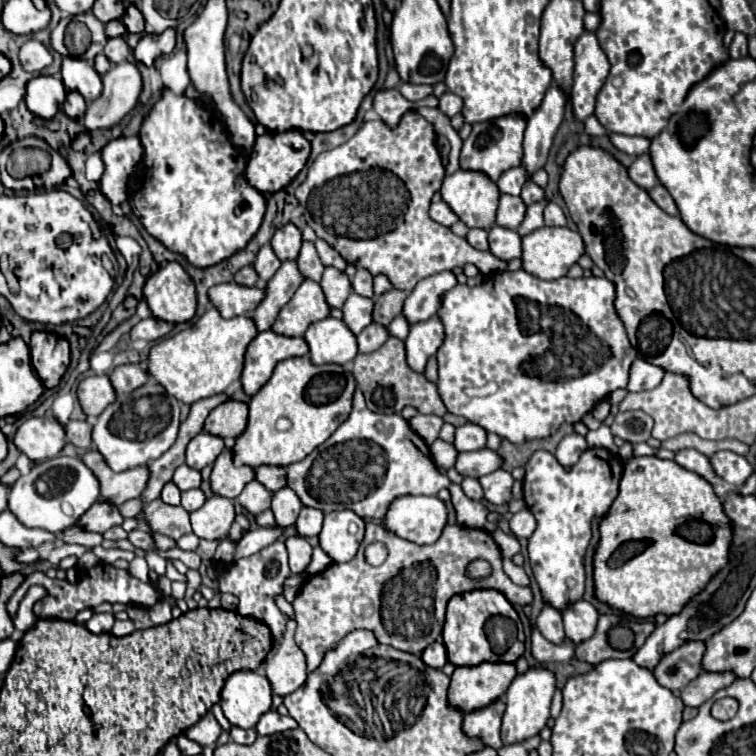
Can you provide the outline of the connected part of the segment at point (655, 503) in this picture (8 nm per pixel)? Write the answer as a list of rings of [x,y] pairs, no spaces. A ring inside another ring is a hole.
[[[656,456],[632,458],[628,464],[624,464],[620,492],[612,502],[608,514],[600,520],[598,530],[600,542],[594,550],[594,596],[612,608],[642,620],[654,618],[656,614],[674,616],[682,612],[690,598],[702,592],[706,584],[728,564],[734,534],[732,522],[724,514],[720,498],[712,490],[712,484],[696,472],[682,468],[674,460],[660,460]],[[686,524],[694,524],[694,530],[686,532],[692,534],[692,542],[680,536],[682,532],[678,532],[682,526],[686,528]],[[628,542],[646,542],[646,548],[638,554],[622,554],[620,550]]]

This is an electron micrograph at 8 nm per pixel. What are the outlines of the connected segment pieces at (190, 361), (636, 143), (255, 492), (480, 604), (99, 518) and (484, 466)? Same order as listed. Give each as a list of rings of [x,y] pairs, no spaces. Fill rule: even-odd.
[[[212,306],[198,318],[192,326],[182,332],[160,340],[150,348],[148,354],[148,374],[166,388],[168,394],[178,398],[184,404],[194,404],[202,398],[222,394],[234,380],[242,374],[242,360],[246,346],[256,336],[252,318],[222,318],[220,312]]]
[[[608,134],[610,142],[630,154],[630,156],[640,156],[640,154],[646,154],[648,152],[648,146],[650,146],[650,140],[648,138],[640,138],[640,136],[624,136],[624,134]]]
[[[256,480],[248,482],[246,488],[242,490],[242,494],[238,496],[238,504],[250,512],[250,514],[260,514],[264,510],[270,508],[270,500],[272,500],[272,494],[266,492],[266,488],[262,488],[262,484],[258,484]]]
[[[472,590],[472,592],[456,594],[448,602],[446,622],[444,622],[444,632],[442,632],[448,662],[452,662],[454,666],[476,666],[476,664],[482,664],[482,662],[500,662],[500,660],[504,660],[502,654],[496,654],[492,650],[492,646],[490,646],[490,642],[484,634],[484,622],[490,616],[504,616],[504,618],[510,618],[514,622],[520,622],[516,610],[512,608],[512,604],[498,590]]]
[[[96,502],[78,518],[76,526],[80,526],[82,530],[88,530],[88,532],[104,534],[112,526],[122,524],[122,520],[124,518],[120,516],[118,508],[114,508],[112,504],[106,504],[106,502]]]
[[[482,448],[482,450],[474,450],[474,452],[460,452],[456,458],[456,464],[454,464],[454,468],[462,476],[472,476],[472,478],[490,474],[490,472],[494,472],[494,468],[500,468],[500,466],[502,466],[502,460],[490,448]]]

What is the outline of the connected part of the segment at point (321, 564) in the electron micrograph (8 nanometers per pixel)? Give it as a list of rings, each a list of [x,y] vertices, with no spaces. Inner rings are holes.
[[[316,546],[316,548],[312,550],[312,560],[310,560],[310,566],[308,566],[306,570],[308,570],[310,574],[318,574],[318,572],[326,570],[330,564],[332,564],[332,560],[326,556],[326,552],[322,552],[322,548]]]

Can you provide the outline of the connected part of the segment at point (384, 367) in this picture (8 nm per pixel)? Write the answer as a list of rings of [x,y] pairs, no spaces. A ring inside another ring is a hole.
[[[388,338],[376,352],[358,354],[354,358],[352,374],[358,388],[362,388],[364,392],[366,406],[376,414],[400,414],[404,406],[414,406],[422,414],[446,414],[446,406],[442,404],[436,384],[430,384],[424,374],[418,376],[416,372],[410,372],[410,368],[406,368],[406,350],[402,340]]]

